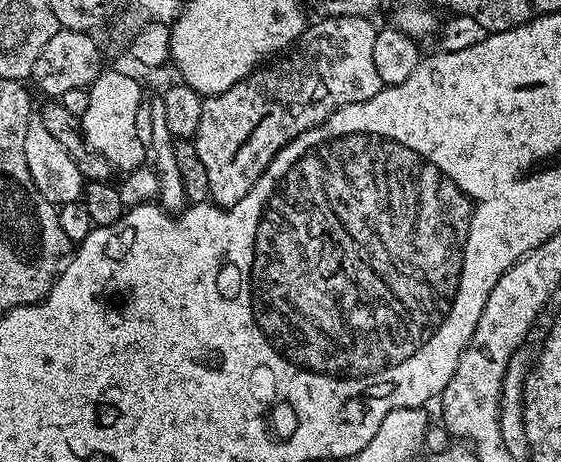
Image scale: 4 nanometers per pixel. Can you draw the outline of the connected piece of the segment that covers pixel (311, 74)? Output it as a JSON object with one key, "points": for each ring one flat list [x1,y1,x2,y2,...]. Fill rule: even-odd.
{"points":[[331,17,307,24,292,48,273,63,263,64,228,91,207,96,202,103,200,127,192,138,196,151,208,171,210,201,229,207,240,203,244,195,264,175,272,159,292,139,324,123,340,107,372,99,384,88,372,57,378,29,370,17]]}

